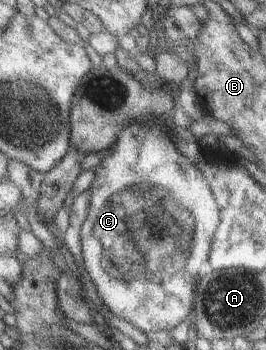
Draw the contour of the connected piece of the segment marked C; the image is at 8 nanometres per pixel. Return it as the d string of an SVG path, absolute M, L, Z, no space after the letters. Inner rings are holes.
M149 121L130 123L126 128L120 129L112 145L113 147L109 147L106 152L103 152L104 156L93 168L94 177L86 189L89 192L89 199L86 205L86 216L80 227L84 267L99 299L102 301L102 305L105 305L115 317L131 323L141 332L170 330L180 321L187 320L186 315L191 312L196 275L200 268L199 265L206 261L211 247L211 240L218 224L218 209L210 192L208 181L203 177L203 174L198 171L193 162L177 150L171 138L167 138L157 124Z

